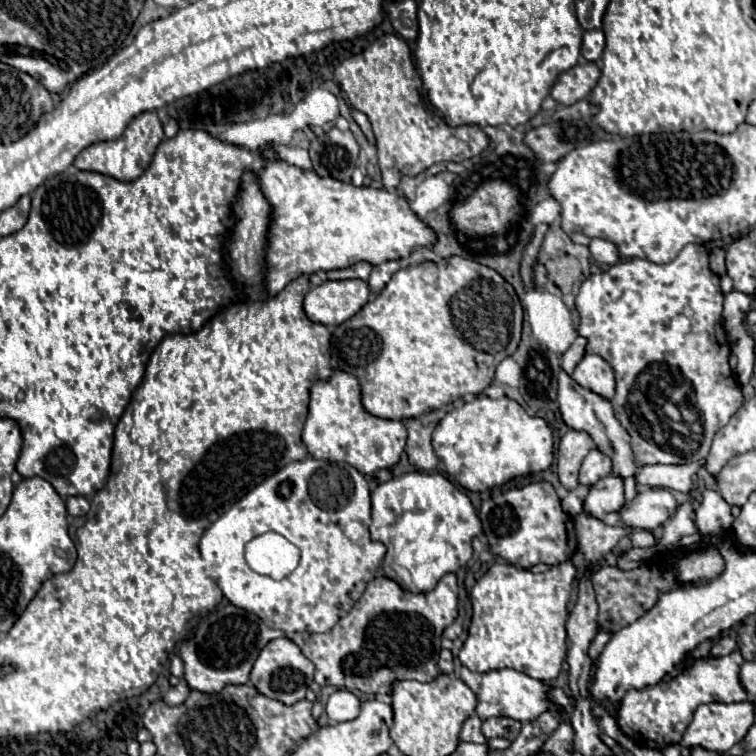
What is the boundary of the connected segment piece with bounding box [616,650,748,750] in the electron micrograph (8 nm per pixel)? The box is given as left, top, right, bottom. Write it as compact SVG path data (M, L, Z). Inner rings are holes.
M740 650L730 652L728 656L720 658L684 658L678 664L676 674L664 676L658 684L646 686L642 690L628 690L616 722L620 730L632 738L636 746L662 750L670 744L678 744L682 734L686 732L694 710L700 704L708 702L744 702L748 700L748 694L744 686L740 684L740 666L744 664L744 658Z

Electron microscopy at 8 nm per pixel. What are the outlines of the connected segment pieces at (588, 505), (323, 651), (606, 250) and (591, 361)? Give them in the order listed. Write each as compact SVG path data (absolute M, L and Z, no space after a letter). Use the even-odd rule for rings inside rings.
M606 476L606 480L600 480L594 488L590 488L590 494L584 500L584 514L602 520L608 512L618 512L624 506L624 486L618 476Z
M446 574L440 578L438 586L426 594L410 594L398 588L392 580L384 576L374 578L354 608L338 620L338 624L324 634L292 634L292 642L302 650L302 654L314 662L314 682L320 686L338 686L346 690L360 690L366 694L390 694L392 684L396 680L418 680L432 682L438 678L438 656L440 656L440 640L444 628L448 628L458 616L458 582L456 574Z
M594 238L588 248L590 248L590 254L594 256L594 260L600 262L600 264L616 264L620 260L618 248L612 242L608 242L608 240Z
M586 354L582 362L576 366L572 378L582 386L588 388L606 400L614 398L616 392L616 382L614 382L614 370L602 356Z

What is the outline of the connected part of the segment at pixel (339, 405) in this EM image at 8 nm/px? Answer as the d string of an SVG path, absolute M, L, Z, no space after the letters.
M334 370L328 380L316 380L310 390L310 412L302 440L314 458L346 462L362 474L374 474L380 468L398 464L406 446L406 428L400 420L384 420L366 412L358 378L344 370Z

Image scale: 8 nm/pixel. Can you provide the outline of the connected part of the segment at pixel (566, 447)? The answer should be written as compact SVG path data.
M568 430L560 438L558 446L558 476L566 490L572 490L578 486L578 470L582 460L588 456L588 452L594 448L594 442L586 432L574 432Z

